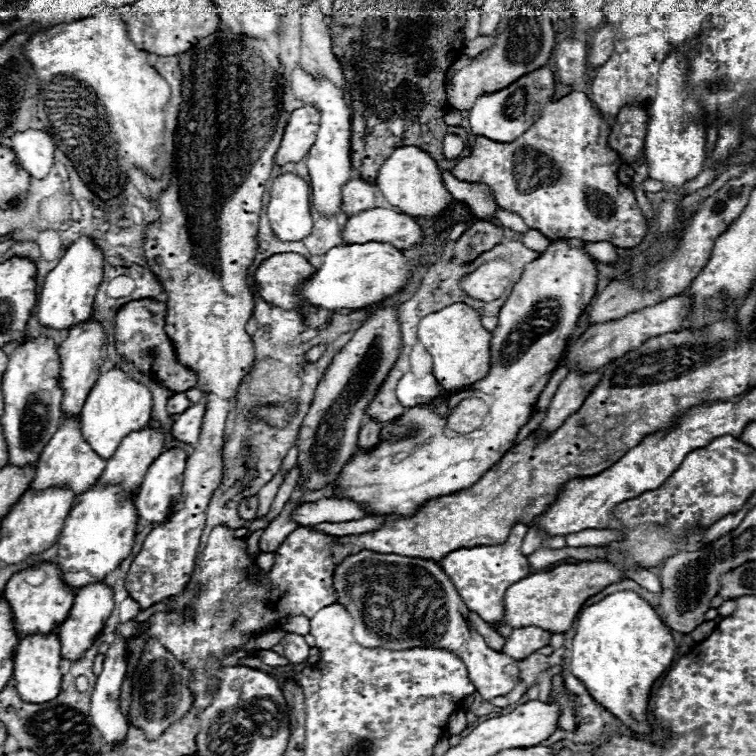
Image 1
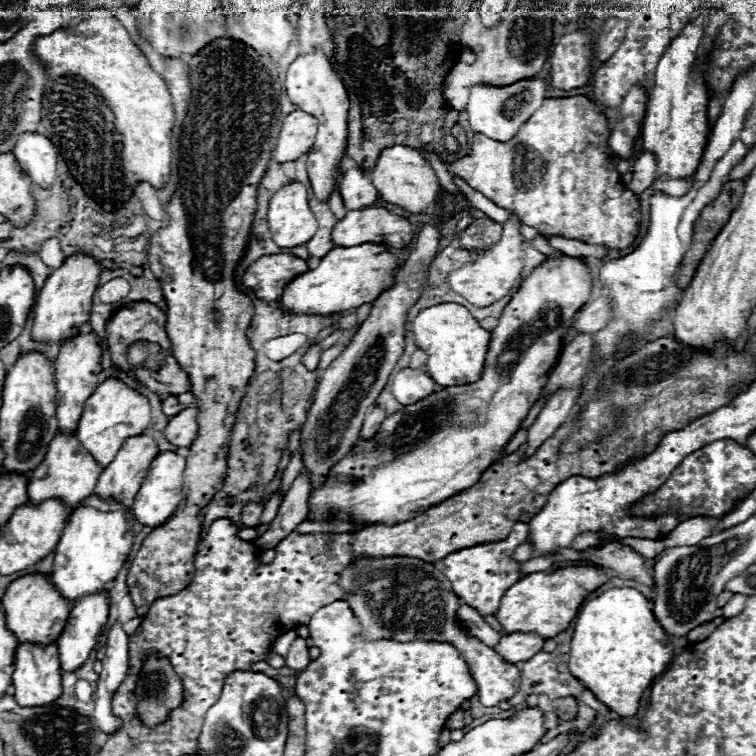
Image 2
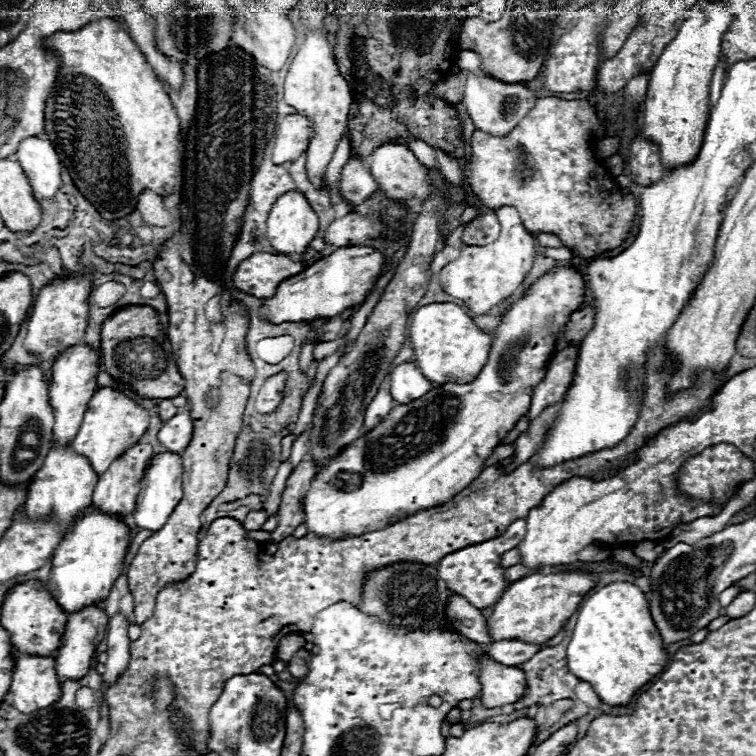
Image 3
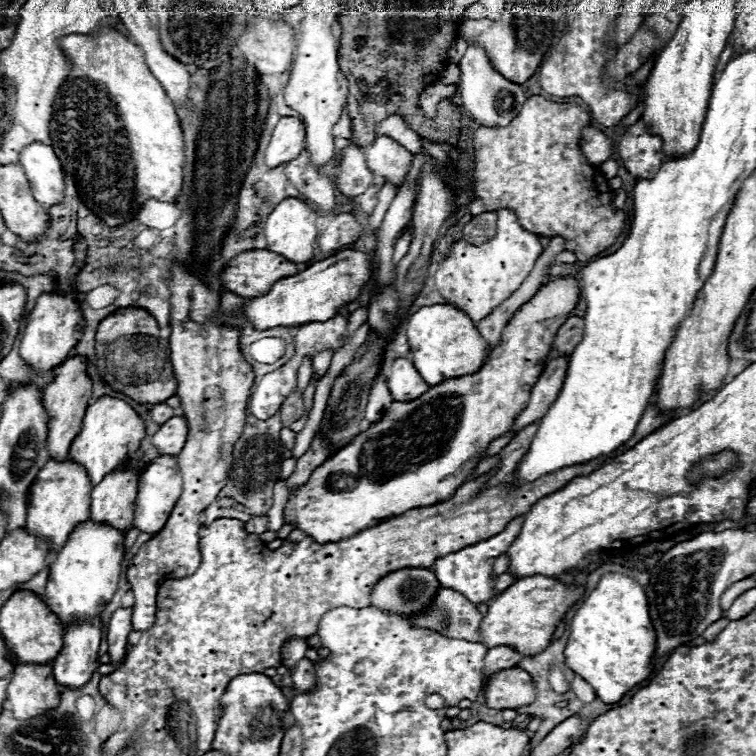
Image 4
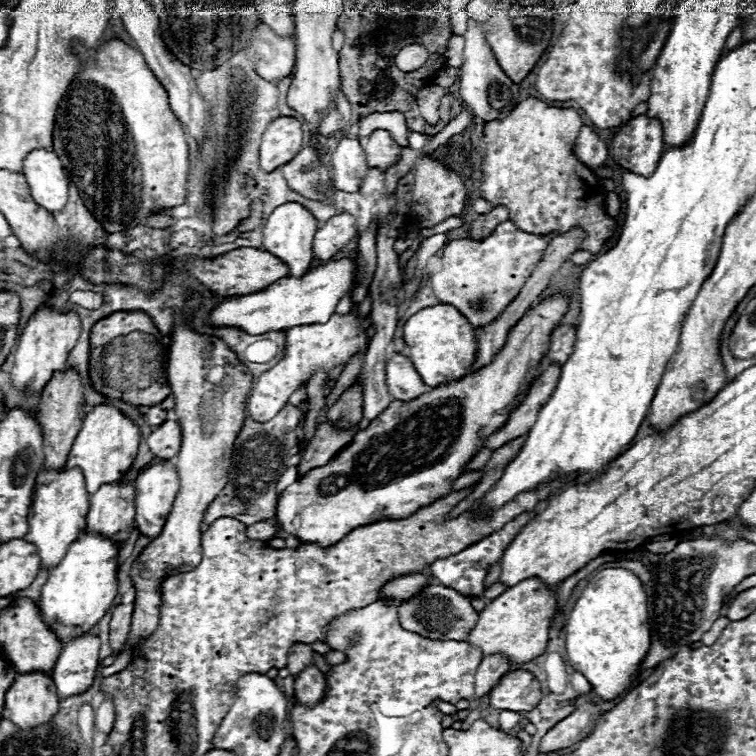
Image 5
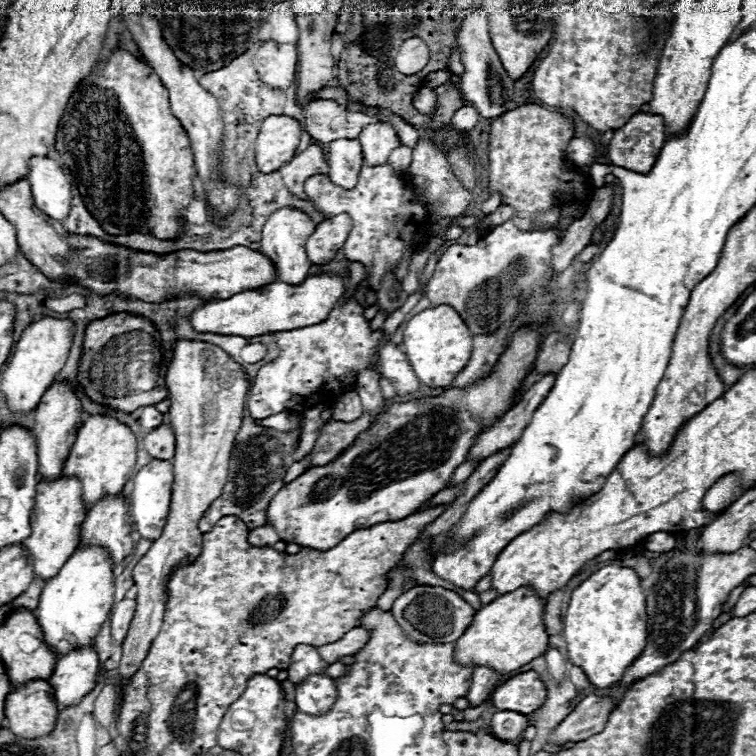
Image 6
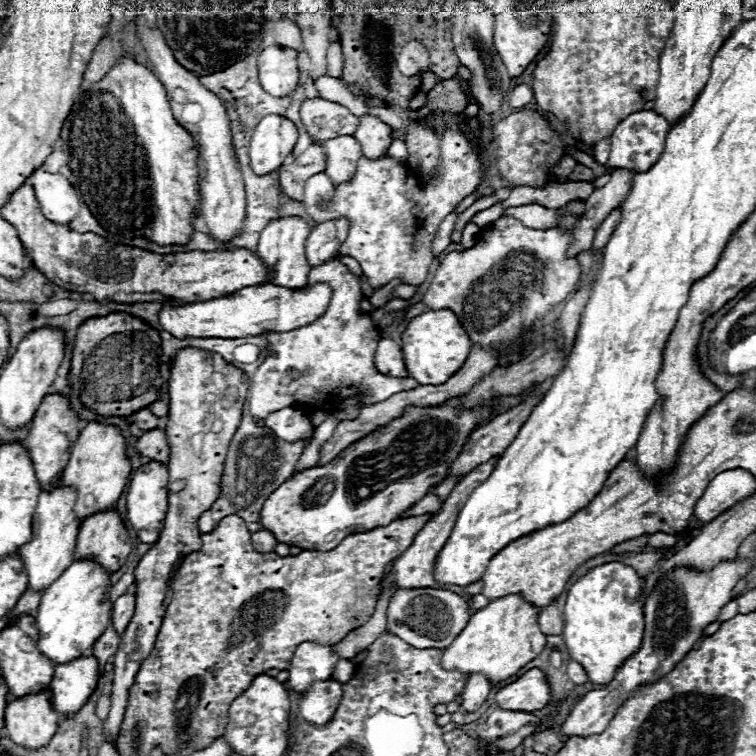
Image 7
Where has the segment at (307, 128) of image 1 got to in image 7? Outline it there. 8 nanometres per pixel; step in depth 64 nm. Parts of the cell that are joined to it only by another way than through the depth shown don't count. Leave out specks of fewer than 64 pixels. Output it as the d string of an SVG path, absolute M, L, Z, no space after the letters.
M278 114L264 116L256 126L248 146L252 170L258 176L276 172L284 164L284 160L292 154L296 142L298 128L292 120Z

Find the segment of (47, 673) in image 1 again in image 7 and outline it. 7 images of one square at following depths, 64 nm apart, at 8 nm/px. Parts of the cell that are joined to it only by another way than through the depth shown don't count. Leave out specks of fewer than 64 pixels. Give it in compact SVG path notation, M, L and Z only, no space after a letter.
M48 688L22 698L12 698L6 704L6 734L26 748L46 746L58 728L58 712L52 708Z

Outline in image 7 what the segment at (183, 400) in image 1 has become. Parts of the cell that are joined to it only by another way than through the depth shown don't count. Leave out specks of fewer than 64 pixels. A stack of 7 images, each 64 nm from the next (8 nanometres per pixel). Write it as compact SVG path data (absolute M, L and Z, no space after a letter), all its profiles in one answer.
M142 408L142 410L138 410L138 412L134 412L134 416L130 416L128 418L132 424L136 424L140 430L152 430L152 428L156 428L158 426L158 416L156 414L152 414L148 408Z

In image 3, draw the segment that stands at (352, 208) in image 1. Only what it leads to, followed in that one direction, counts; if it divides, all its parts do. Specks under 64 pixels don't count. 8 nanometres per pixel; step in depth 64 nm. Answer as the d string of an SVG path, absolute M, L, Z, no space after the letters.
M352 156L350 162L342 170L340 192L350 206L358 206L370 200L372 194L376 192L376 182L372 174L364 168L364 162L358 160L356 156Z

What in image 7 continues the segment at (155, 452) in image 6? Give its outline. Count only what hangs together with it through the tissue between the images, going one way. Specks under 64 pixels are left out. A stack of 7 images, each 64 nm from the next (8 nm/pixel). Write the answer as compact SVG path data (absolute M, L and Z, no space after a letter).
M162 428L148 430L144 436L140 436L136 440L136 450L142 456L148 456L150 460L168 462L170 446L168 446L168 440L166 440L166 430L162 430Z

